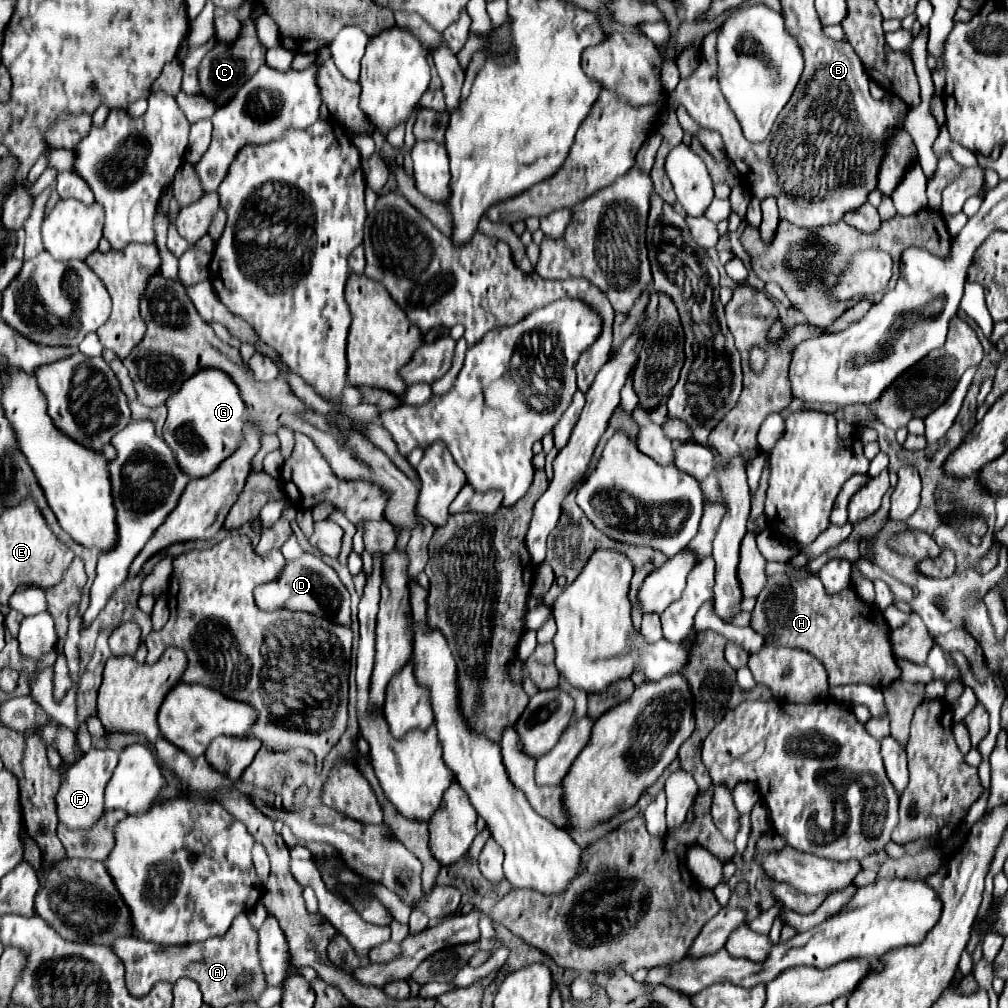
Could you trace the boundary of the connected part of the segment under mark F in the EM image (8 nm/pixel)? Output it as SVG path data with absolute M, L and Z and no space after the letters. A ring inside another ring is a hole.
M91 748L89 752L83 754L81 760L77 760L75 764L71 764L67 768L67 774L55 796L57 816L59 816L61 824L65 824L71 830L79 830L79 828L91 828L91 824L95 824L95 820L99 820L99 816L105 812L103 792L105 792L107 780L111 778L111 772L115 770L117 762L119 762L119 754L115 750Z

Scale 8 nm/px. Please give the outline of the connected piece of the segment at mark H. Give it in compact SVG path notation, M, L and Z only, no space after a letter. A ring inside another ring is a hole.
M775 574L767 578L765 588L757 596L751 628L763 634L769 644L799 648L813 654L825 666L829 686L863 682L885 688L899 678L899 668L893 660L889 626L883 624L883 620L883 612L863 602L853 588L829 596L815 576L797 582L789 576Z

